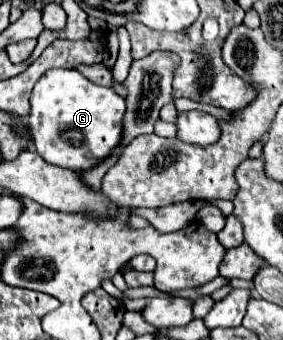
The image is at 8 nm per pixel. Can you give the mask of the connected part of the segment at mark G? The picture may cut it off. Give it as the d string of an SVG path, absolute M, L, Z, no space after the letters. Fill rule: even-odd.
M55 68L37 80L27 124L43 160L69 170L87 170L107 158L119 144L123 114L125 100L113 88L97 86L77 70Z

